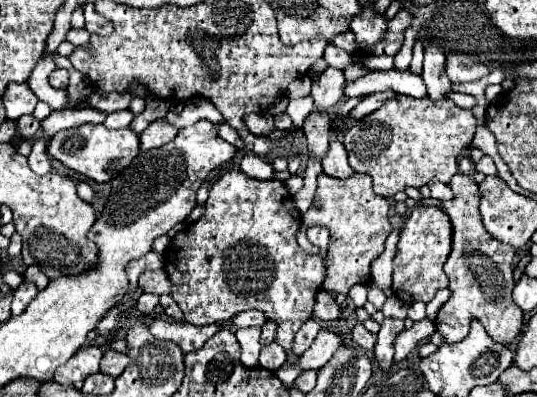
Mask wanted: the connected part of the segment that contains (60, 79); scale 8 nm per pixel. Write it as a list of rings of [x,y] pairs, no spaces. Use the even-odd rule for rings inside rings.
[[[55,69],[55,71],[49,75],[49,83],[51,83],[55,89],[67,89],[67,85],[69,85],[69,71],[67,71],[67,69]]]

